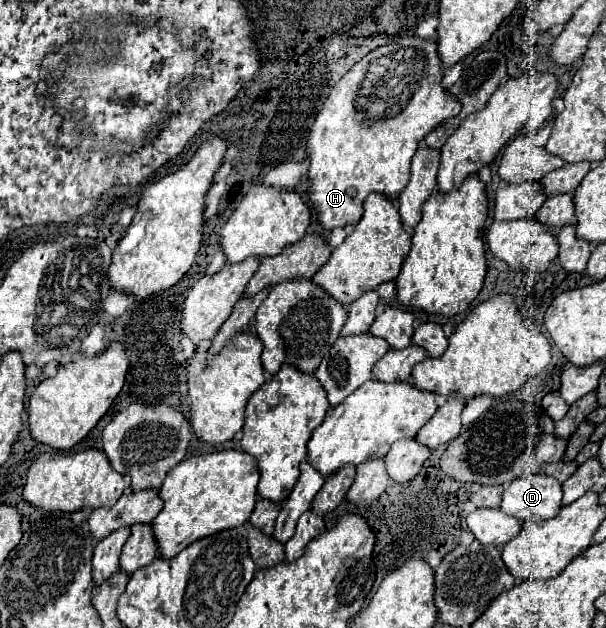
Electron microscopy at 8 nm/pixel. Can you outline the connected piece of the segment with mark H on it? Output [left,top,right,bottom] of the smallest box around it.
[306,38,460,230]

